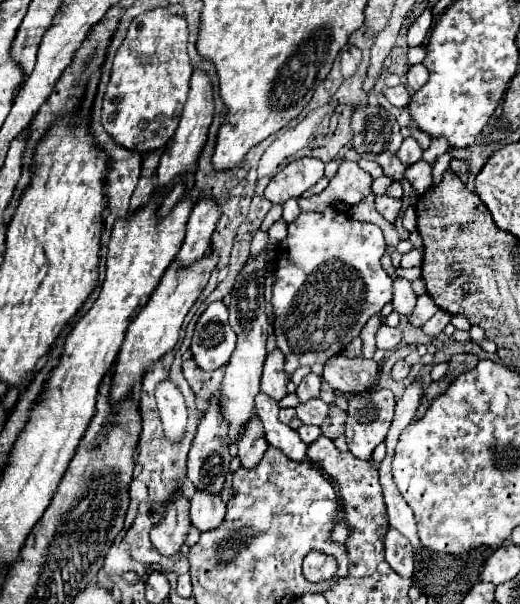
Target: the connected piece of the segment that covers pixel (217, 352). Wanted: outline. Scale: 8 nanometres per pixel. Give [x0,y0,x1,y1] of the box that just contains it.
[192,301,236,371]

